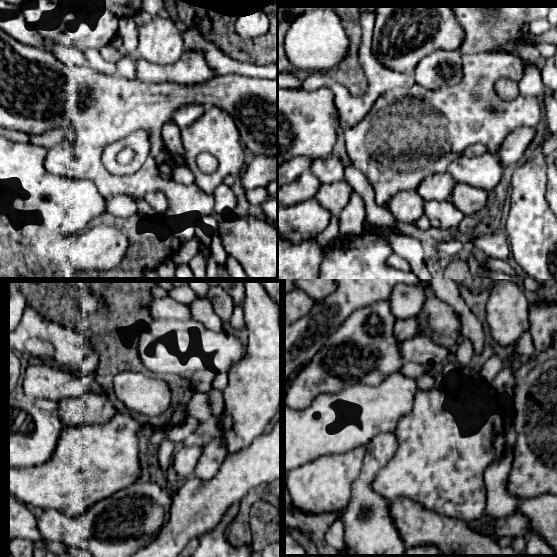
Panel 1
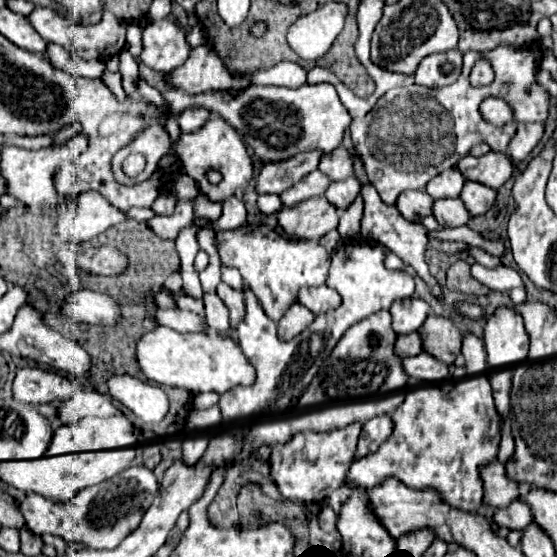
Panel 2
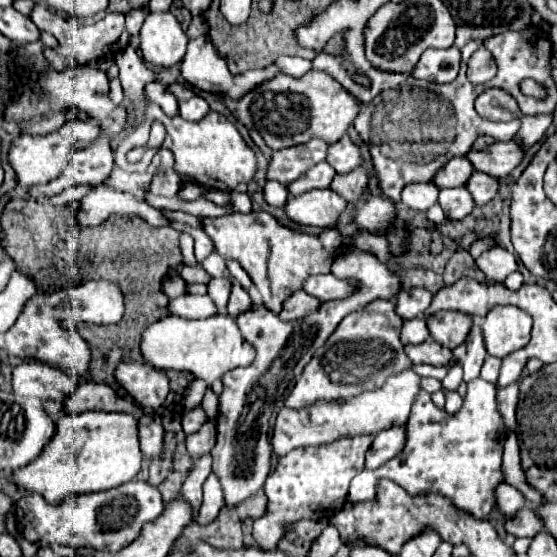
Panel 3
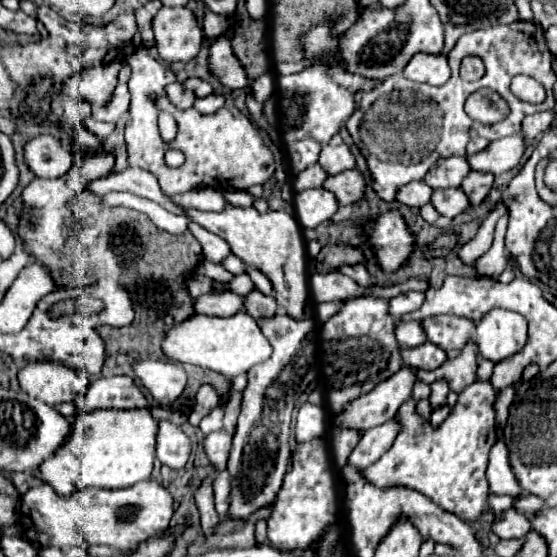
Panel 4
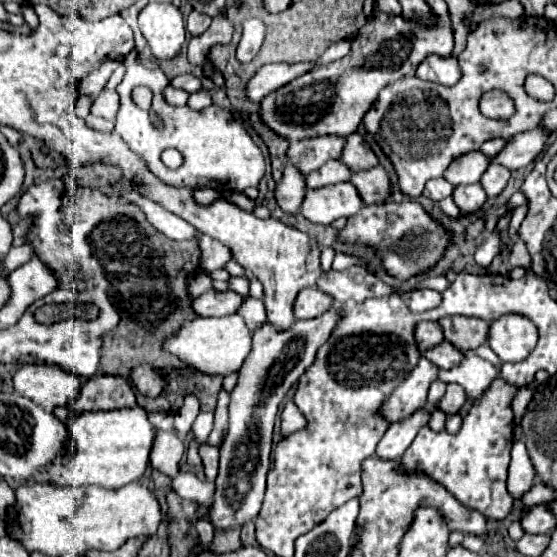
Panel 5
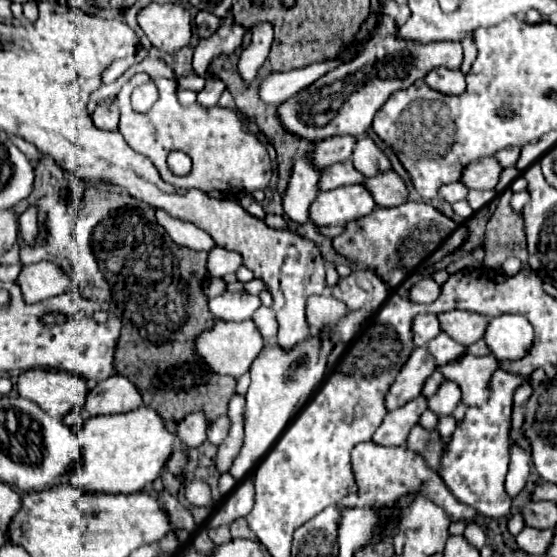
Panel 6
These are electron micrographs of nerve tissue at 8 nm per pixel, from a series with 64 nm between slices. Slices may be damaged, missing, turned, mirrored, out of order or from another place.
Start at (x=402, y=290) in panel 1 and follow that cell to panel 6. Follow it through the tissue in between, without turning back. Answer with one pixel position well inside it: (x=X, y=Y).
(x=426, y=291)

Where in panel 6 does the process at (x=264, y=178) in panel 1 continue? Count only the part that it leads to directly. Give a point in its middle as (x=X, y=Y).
(x=329, y=151)

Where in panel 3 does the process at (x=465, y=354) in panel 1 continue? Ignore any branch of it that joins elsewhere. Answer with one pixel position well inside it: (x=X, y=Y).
(x=452, y=381)

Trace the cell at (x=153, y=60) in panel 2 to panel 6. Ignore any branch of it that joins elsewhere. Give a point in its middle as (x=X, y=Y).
(x=167, y=26)

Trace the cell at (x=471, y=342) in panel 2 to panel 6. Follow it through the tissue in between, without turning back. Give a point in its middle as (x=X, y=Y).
(x=472, y=373)

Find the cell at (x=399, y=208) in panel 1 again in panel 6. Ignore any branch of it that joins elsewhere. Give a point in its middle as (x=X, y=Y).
(x=454, y=192)

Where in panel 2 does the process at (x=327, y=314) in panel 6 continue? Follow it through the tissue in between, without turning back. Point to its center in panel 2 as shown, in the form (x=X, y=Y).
(x=295, y=319)

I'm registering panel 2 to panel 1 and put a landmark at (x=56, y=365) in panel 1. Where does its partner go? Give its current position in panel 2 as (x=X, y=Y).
(x=47, y=366)

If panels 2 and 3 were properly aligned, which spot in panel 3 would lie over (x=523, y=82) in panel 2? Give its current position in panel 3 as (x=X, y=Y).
(x=522, y=76)

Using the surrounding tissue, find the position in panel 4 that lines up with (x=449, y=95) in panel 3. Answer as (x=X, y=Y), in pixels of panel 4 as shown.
(x=438, y=96)

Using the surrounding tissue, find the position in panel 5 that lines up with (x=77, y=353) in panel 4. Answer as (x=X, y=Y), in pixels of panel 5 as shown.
(x=67, y=354)

